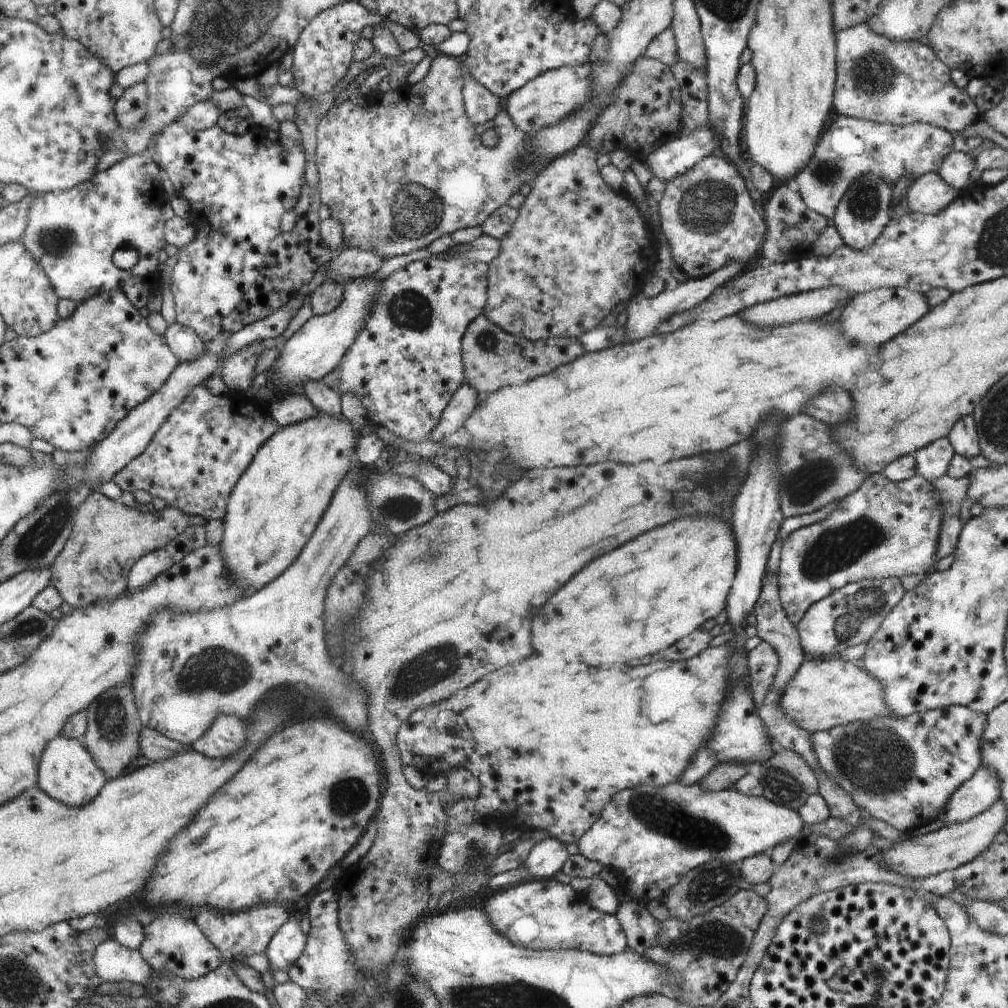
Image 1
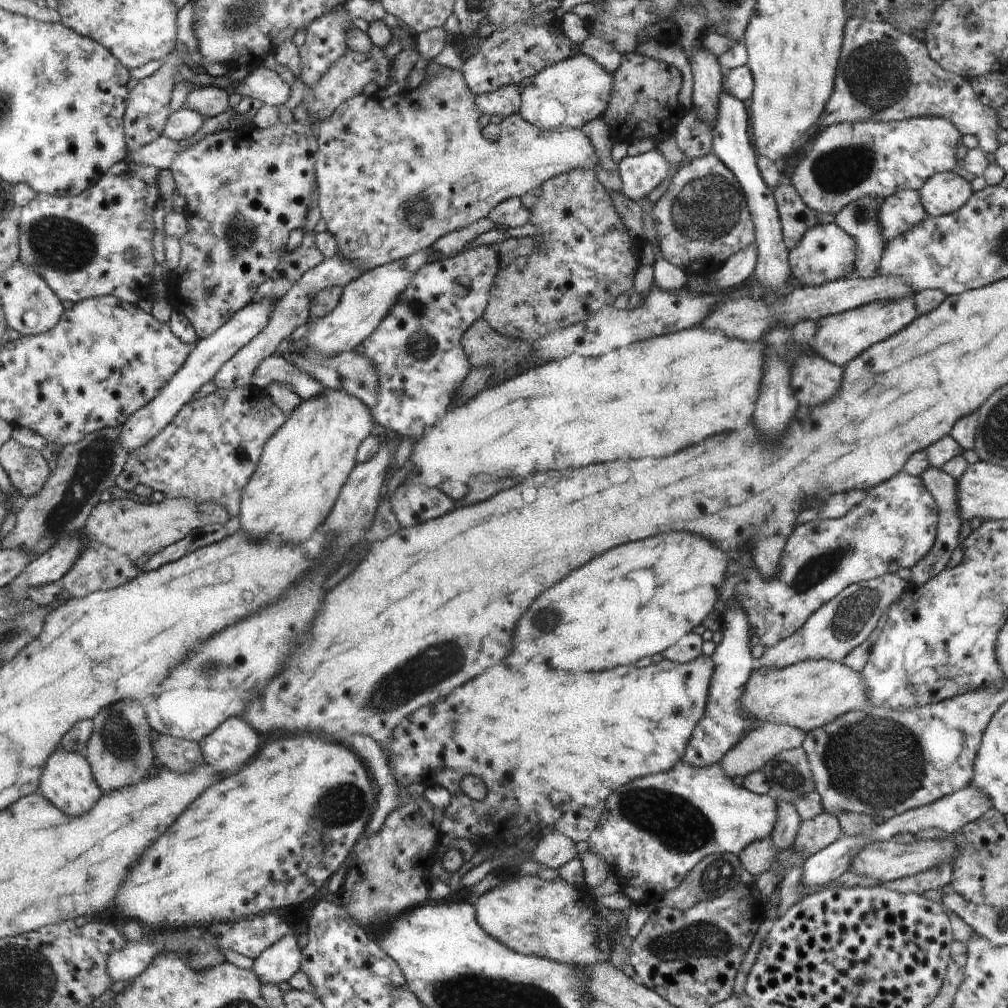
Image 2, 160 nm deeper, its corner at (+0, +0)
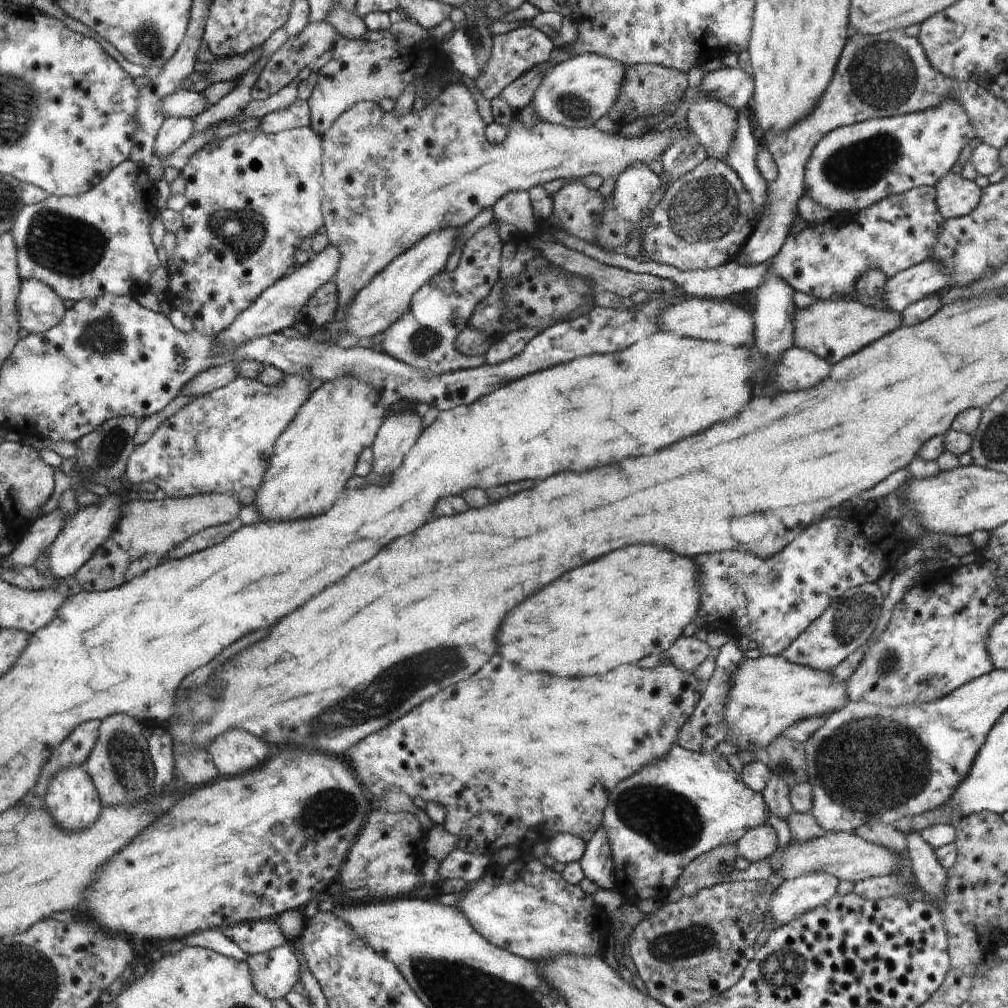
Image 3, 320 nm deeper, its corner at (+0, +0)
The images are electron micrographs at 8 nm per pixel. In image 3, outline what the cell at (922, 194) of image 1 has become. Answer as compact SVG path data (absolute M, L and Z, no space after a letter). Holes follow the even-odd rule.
M959 173L945 174L934 188L937 190L939 210L946 220L965 217L982 201L982 189Z

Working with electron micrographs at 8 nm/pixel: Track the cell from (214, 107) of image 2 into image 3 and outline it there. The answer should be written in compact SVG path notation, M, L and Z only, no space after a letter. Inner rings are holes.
M178 88L168 95L161 104L161 111L166 117L184 117L193 119L207 106L203 93L194 93Z

